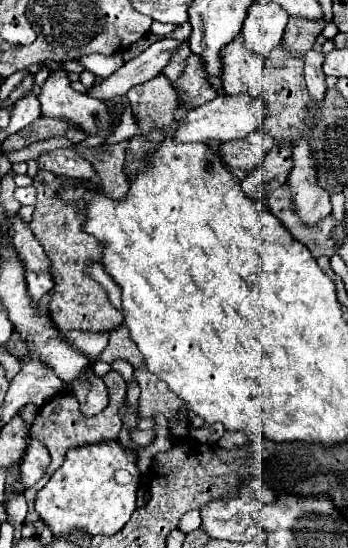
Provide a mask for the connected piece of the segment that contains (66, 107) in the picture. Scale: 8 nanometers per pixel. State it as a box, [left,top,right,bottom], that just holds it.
[39,69,113,135]

